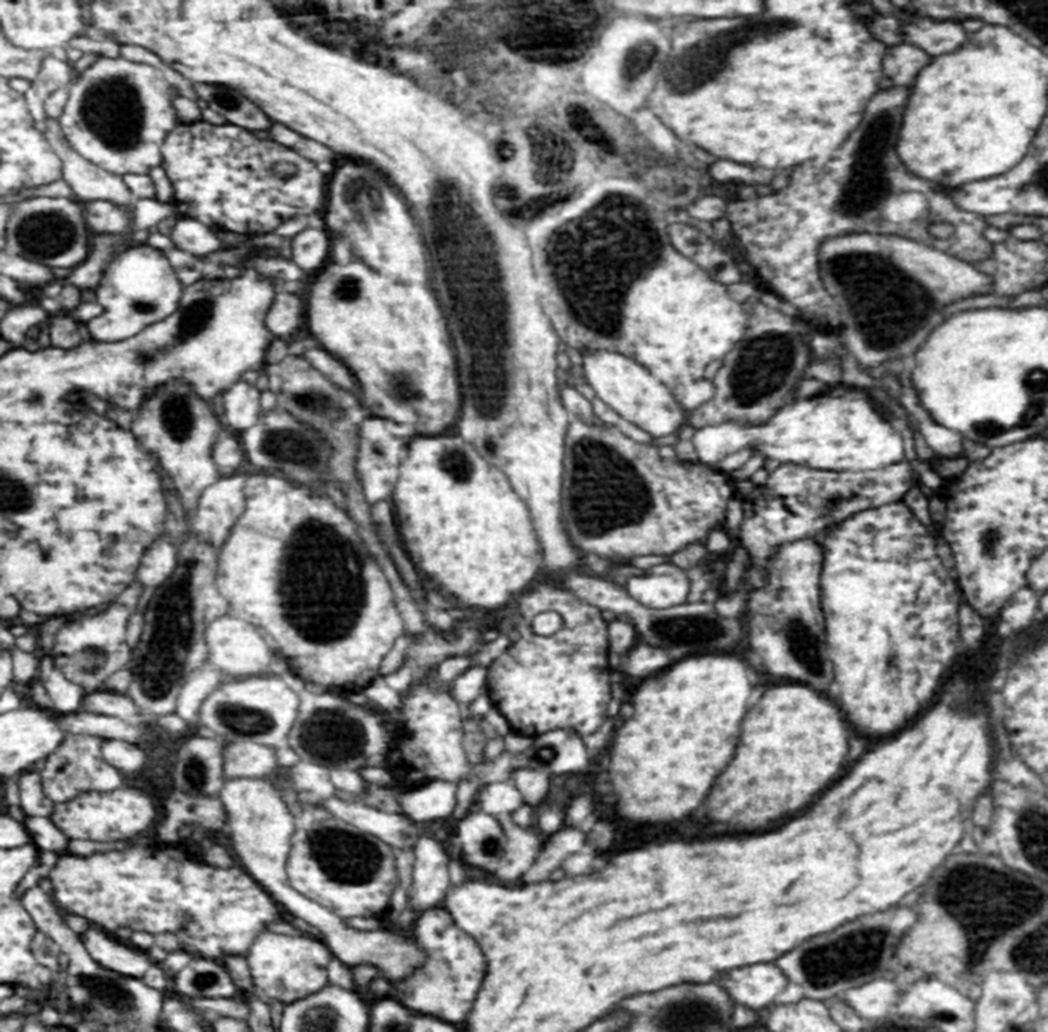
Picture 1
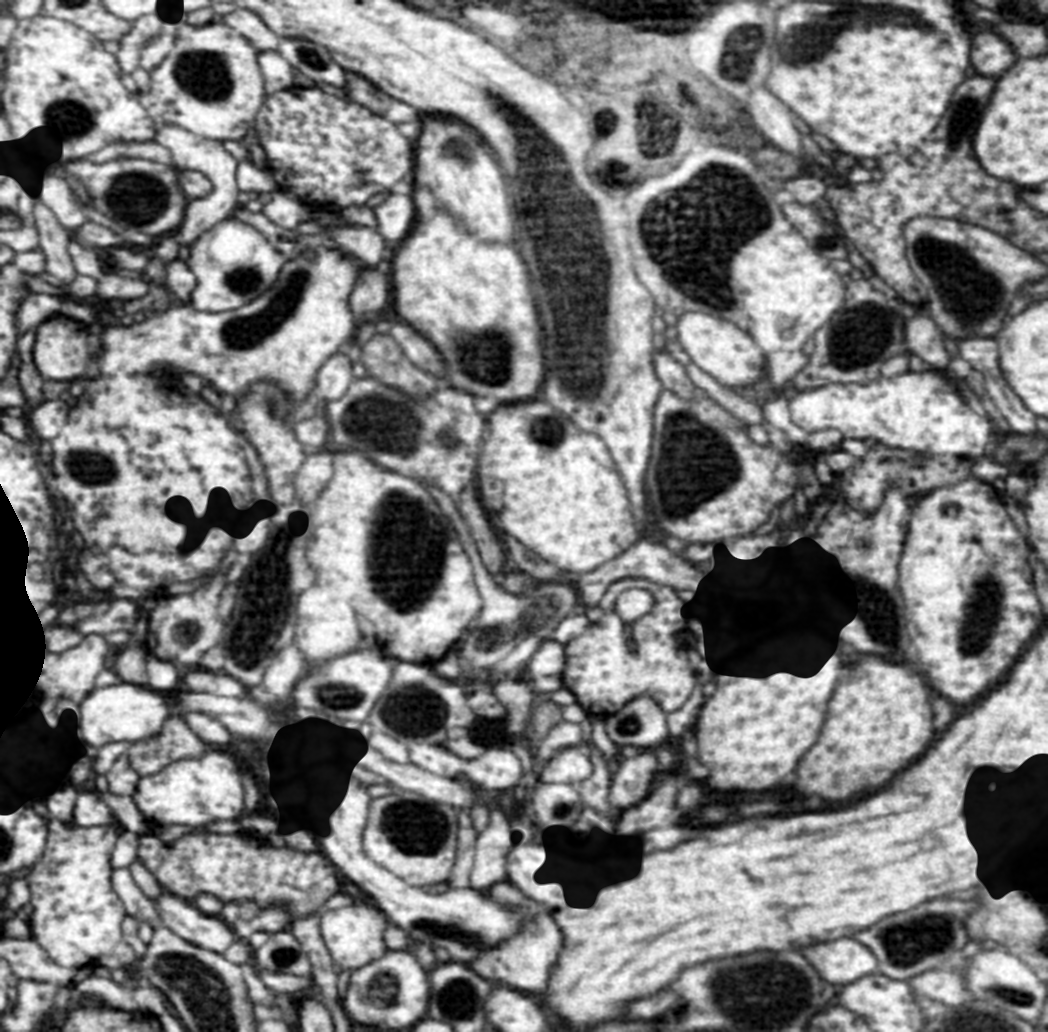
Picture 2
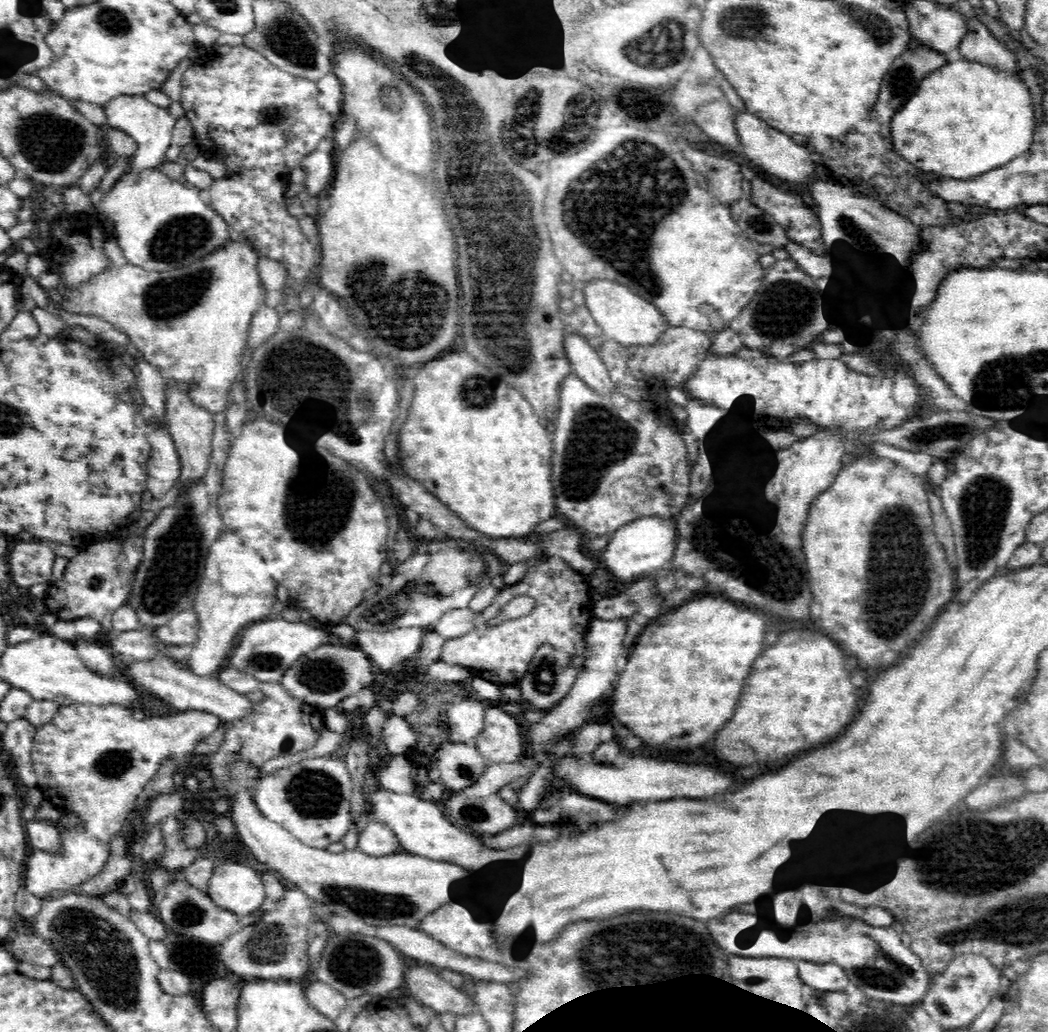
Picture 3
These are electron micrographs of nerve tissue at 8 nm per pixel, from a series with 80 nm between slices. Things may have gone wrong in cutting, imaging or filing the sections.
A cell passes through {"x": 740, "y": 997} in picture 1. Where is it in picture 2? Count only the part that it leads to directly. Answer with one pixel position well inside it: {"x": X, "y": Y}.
{"x": 840, "y": 962}

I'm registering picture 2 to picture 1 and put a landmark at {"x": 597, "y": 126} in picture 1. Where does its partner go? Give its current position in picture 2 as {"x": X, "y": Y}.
{"x": 706, "y": 100}

